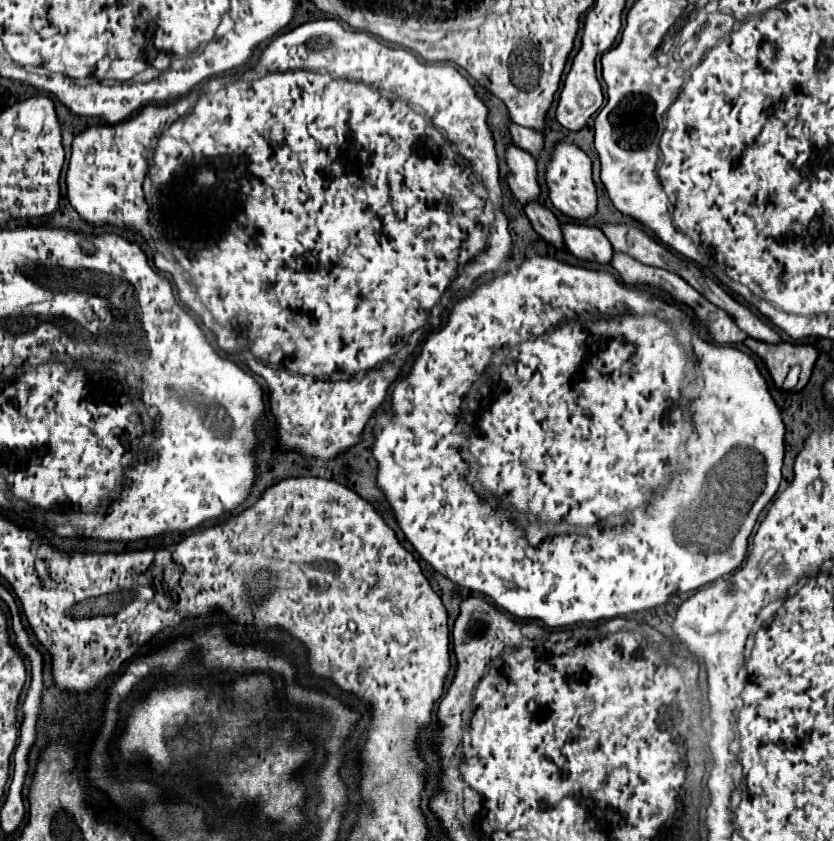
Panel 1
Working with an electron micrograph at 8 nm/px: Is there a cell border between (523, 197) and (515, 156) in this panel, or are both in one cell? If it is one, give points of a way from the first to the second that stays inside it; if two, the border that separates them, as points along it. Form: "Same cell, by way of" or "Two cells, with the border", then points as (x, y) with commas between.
Same cell, by way of (528, 187)

